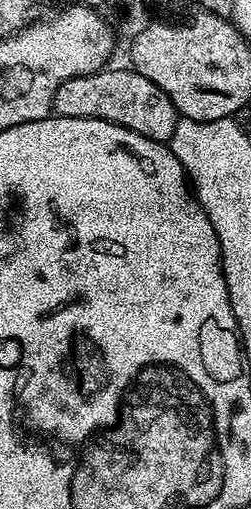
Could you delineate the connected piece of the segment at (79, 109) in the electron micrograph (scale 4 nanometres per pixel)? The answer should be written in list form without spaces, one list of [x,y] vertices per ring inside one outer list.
[[[104,68],[96,74],[77,76],[62,82],[55,93],[54,113],[60,118],[105,120],[121,128],[129,128],[154,142],[170,143],[173,128],[177,128],[181,117],[173,100],[169,100],[169,96],[165,96],[165,92],[161,92],[153,80],[145,80],[145,76],[136,70],[111,69]]]

